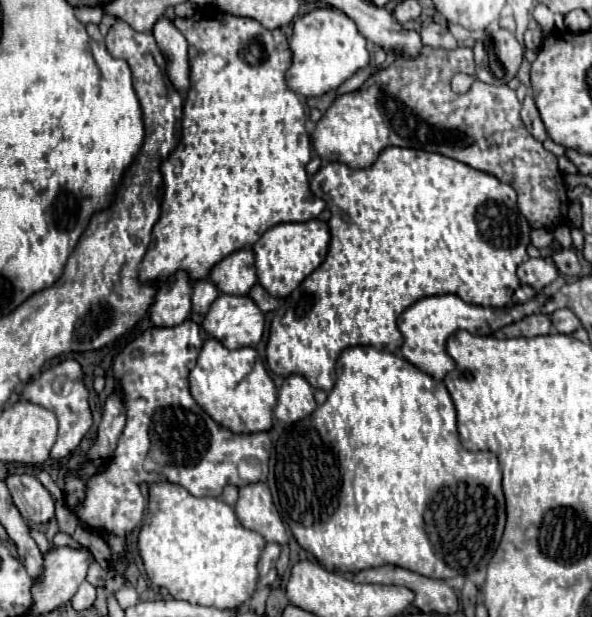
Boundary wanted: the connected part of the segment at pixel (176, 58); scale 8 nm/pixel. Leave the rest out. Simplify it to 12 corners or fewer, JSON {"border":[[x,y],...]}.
{"border":[[165,18],[153,36],[175,90],[187,92],[187,40]]}

